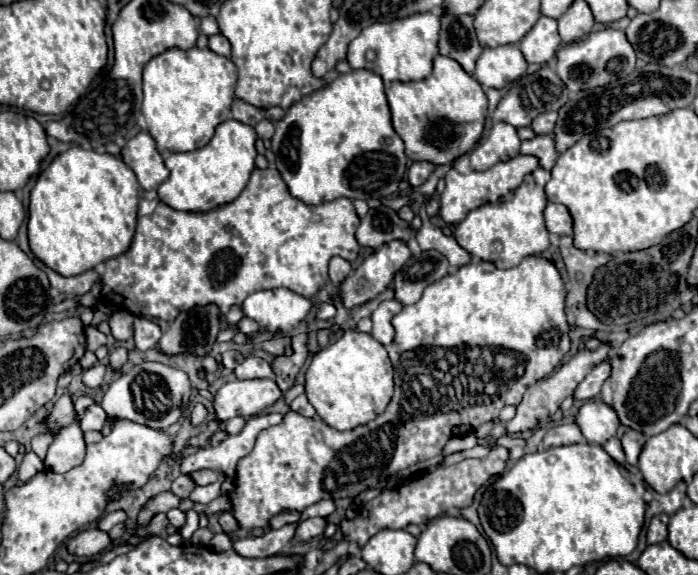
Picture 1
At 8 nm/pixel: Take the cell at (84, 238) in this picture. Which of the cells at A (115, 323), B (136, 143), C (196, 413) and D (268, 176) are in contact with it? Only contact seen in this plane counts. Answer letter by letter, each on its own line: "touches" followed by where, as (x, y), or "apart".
A: apart
B: touches (132, 170)
C: apart
D: touches (129, 244)

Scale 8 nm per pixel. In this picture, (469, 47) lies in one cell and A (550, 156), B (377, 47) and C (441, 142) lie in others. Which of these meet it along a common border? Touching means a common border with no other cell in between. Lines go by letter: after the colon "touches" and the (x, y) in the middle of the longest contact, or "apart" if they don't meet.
A: apart
B: touches (439, 33)
C: touches (456, 62)

